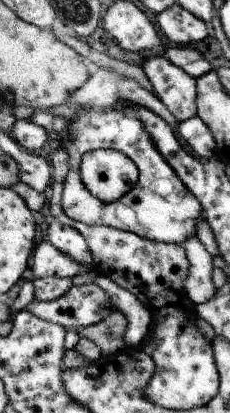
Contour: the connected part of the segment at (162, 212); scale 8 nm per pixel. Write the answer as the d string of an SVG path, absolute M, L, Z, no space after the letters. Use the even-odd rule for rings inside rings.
M84 106L84 109L69 121L70 139L65 147L70 155L70 171L65 179L62 209L70 219L84 222L89 226L115 227L146 239L178 245L183 245L188 237L196 235L196 223L204 221L204 209L172 167L166 163L166 159L160 155L142 120L127 108ZM94 150L120 151L138 167L139 178L136 185L118 201L102 203L82 183L82 157Z

